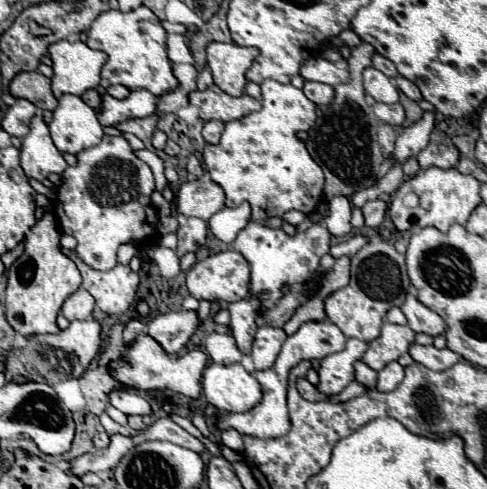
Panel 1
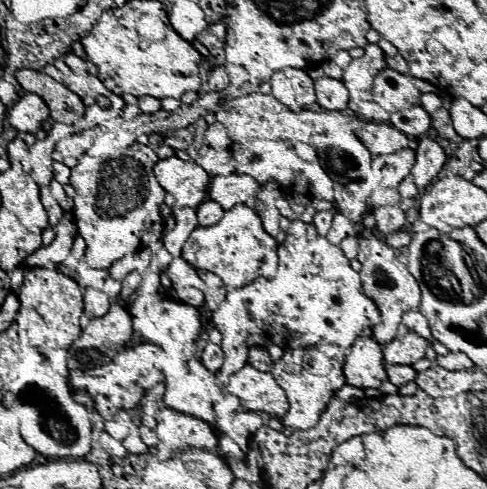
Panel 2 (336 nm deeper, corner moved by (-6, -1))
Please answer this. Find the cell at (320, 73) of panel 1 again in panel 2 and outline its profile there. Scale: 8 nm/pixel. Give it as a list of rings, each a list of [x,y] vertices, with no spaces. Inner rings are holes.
[[[367,44],[365,46],[365,56],[353,58],[345,68],[343,68],[343,82],[349,88],[357,90],[371,90],[375,72],[383,68],[383,56],[381,48],[377,44]]]

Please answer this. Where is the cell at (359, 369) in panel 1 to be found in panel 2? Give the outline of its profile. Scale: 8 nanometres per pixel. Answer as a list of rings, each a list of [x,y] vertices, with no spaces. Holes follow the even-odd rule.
[[[383,364],[385,368],[385,376],[391,384],[395,384],[397,388],[411,382],[415,376],[415,370],[411,366],[391,366],[391,364]]]

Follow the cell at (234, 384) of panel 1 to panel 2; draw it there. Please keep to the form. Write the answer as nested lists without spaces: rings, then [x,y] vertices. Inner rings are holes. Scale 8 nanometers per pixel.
[[[249,362],[239,372],[229,376],[225,390],[227,394],[239,398],[239,404],[245,410],[283,416],[287,408],[285,392],[279,388],[273,376],[253,368]]]

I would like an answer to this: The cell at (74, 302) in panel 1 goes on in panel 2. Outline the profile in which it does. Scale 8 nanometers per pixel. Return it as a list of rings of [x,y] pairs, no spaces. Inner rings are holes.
[[[95,288],[85,290],[85,316],[87,318],[103,316],[109,308],[111,308],[111,302],[109,302],[109,296],[105,292],[95,290]]]

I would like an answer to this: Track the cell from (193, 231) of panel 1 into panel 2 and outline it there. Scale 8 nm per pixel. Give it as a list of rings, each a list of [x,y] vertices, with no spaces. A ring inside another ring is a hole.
[[[205,198],[201,204],[195,206],[195,214],[199,218],[199,226],[211,226],[211,224],[217,224],[221,220],[223,210],[219,204]]]

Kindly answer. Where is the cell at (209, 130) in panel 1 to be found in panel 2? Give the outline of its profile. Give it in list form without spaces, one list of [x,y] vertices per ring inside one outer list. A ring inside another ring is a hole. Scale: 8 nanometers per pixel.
[[[213,122],[213,124],[207,128],[205,138],[207,138],[209,146],[211,146],[211,148],[215,148],[215,150],[217,150],[217,148],[225,148],[225,146],[229,146],[229,144],[231,144],[231,138],[229,138],[227,130],[225,130],[219,122]]]

